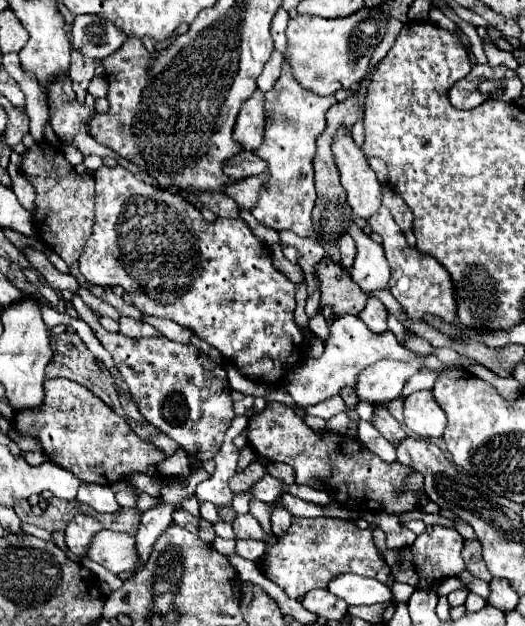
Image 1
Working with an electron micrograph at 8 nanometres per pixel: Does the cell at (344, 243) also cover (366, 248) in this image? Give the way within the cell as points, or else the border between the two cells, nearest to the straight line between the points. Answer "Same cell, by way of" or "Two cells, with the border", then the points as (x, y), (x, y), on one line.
Two cells, with the border (347, 234), (353, 237), (353, 240), (356, 244), (355, 261), (353, 267), (348, 271)

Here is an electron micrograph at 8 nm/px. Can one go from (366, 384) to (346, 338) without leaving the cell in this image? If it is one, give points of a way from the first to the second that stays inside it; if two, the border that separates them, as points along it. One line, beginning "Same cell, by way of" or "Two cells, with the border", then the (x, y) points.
Two cells, with the border (352, 387), (354, 387), (354, 383), (358, 378), (358, 373), (361, 373), (367, 366), (375, 362), (384, 359), (413, 361), (419, 356)

